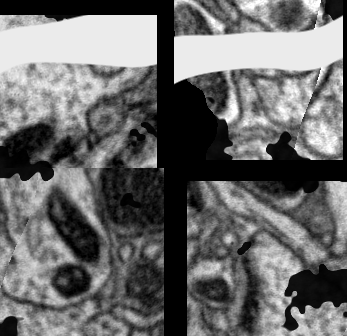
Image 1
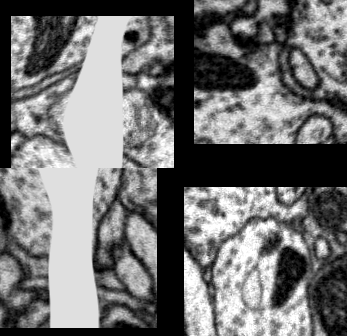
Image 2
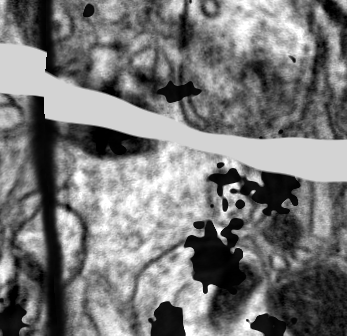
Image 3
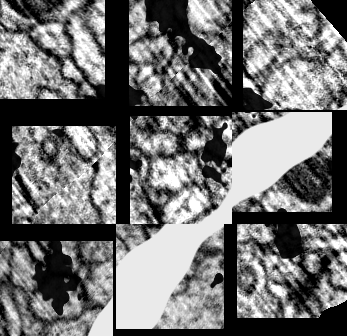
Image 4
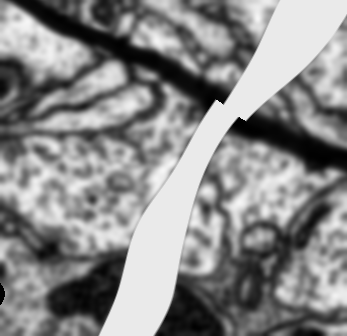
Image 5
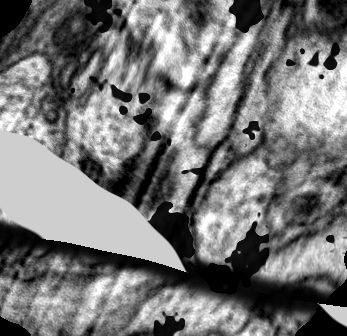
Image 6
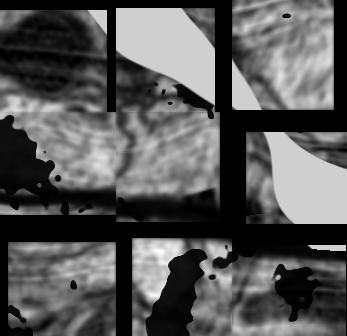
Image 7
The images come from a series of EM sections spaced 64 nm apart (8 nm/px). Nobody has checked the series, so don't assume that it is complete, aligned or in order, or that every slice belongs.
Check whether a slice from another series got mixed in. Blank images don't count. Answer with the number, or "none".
4

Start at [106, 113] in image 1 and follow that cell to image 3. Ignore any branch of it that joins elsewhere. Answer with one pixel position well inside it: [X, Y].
[236, 60]

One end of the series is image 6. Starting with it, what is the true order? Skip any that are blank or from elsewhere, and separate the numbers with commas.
6, 5, 7, 2, 3, 1

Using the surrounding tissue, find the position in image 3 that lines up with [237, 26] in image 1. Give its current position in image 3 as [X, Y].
[6, 222]

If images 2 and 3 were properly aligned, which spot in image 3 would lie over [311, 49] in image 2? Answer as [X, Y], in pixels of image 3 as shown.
[205, 76]

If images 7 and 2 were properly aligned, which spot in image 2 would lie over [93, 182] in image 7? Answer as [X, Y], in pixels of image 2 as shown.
[229, 260]

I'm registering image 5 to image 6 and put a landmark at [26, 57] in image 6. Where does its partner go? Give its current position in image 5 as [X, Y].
[281, 305]

